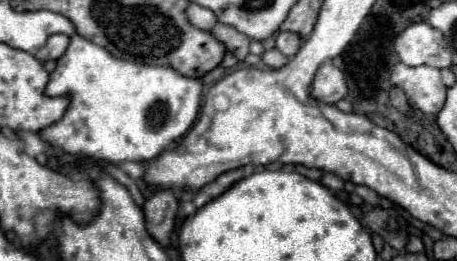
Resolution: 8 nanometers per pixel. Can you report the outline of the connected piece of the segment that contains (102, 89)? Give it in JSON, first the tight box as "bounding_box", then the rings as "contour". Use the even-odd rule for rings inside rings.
{"bounding_box":[38,34,202,164],"contour":[[[74,34],[70,38],[70,46],[62,58],[56,62],[56,70],[50,74],[50,82],[46,86],[46,96],[68,96],[70,106],[64,118],[50,128],[44,128],[38,136],[46,140],[50,146],[62,148],[68,154],[88,156],[94,160],[106,160],[112,164],[118,162],[148,162],[154,160],[162,150],[184,136],[188,128],[194,124],[200,110],[200,94],[202,82],[196,78],[186,78],[178,74],[170,66],[146,66],[136,62],[126,62],[110,56],[98,44]]]}

